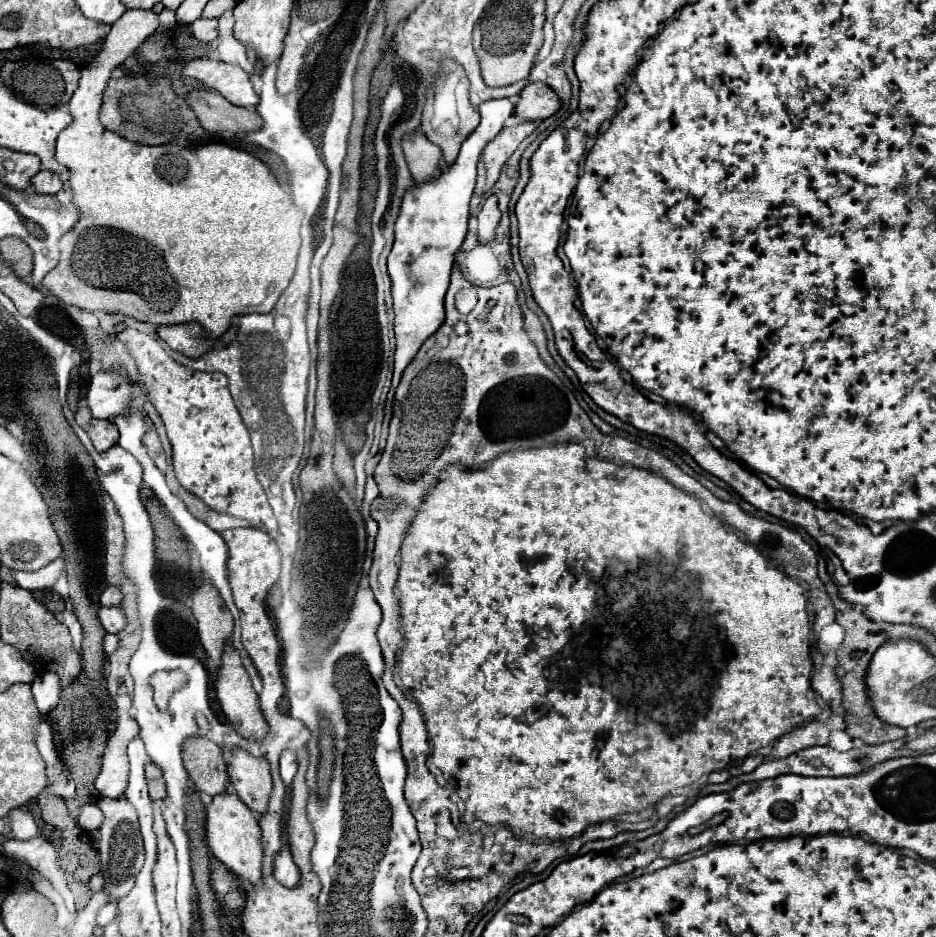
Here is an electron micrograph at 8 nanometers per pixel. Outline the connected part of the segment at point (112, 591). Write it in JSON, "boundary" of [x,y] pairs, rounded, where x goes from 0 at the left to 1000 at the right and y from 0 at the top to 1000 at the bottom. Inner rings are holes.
{"boundary":[[[113,625],[113,630],[107,636],[109,647],[128,647],[130,645],[130,630],[126,625]]]}

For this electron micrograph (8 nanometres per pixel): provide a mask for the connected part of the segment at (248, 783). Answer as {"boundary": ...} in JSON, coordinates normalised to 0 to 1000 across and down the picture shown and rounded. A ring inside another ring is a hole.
{"boundary":[[[259,798],[250,800],[250,809],[244,813],[246,835],[256,850],[256,854],[271,864],[274,873],[284,867],[291,847],[288,815],[284,809],[271,809]]]}

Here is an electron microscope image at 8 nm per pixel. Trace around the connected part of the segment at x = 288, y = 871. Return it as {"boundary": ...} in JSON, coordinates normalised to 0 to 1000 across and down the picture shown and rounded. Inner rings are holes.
{"boundary":[[[303,903],[293,918],[293,937],[297,937],[297,941],[308,948],[318,946],[318,941],[321,941],[321,928],[314,922],[308,903]]]}

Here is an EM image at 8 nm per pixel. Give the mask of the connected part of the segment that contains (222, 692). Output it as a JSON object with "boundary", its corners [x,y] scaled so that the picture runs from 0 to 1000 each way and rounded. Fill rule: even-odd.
{"boundary":[[[241,687],[241,694],[237,698],[237,711],[233,715],[233,726],[231,726],[231,741],[233,747],[237,751],[237,758],[241,762],[241,766],[248,771],[250,779],[263,788],[263,790],[280,790],[286,783],[286,773],[280,764],[278,758],[278,749],[276,749],[276,741],[269,734],[269,728],[254,702],[254,694],[250,694],[248,687]]]}

